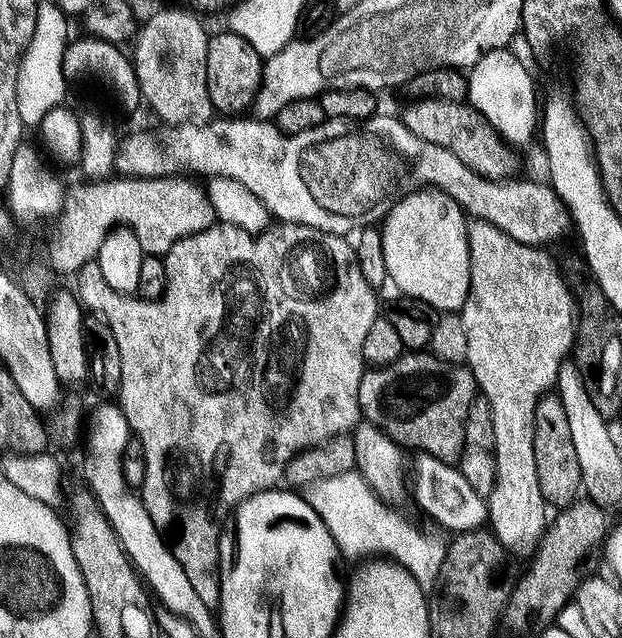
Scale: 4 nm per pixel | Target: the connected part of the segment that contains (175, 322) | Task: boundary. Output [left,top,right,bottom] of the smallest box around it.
[75,221,379,608]

